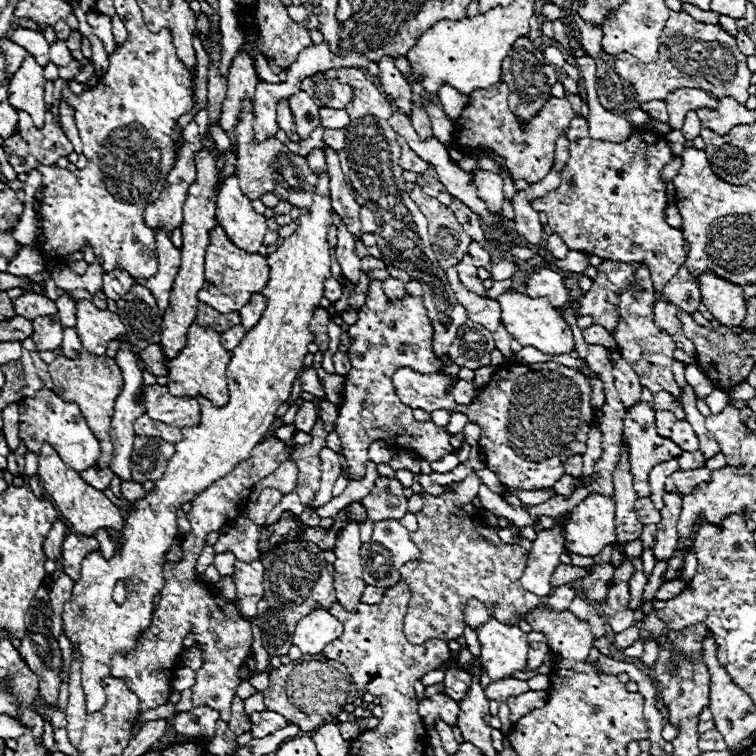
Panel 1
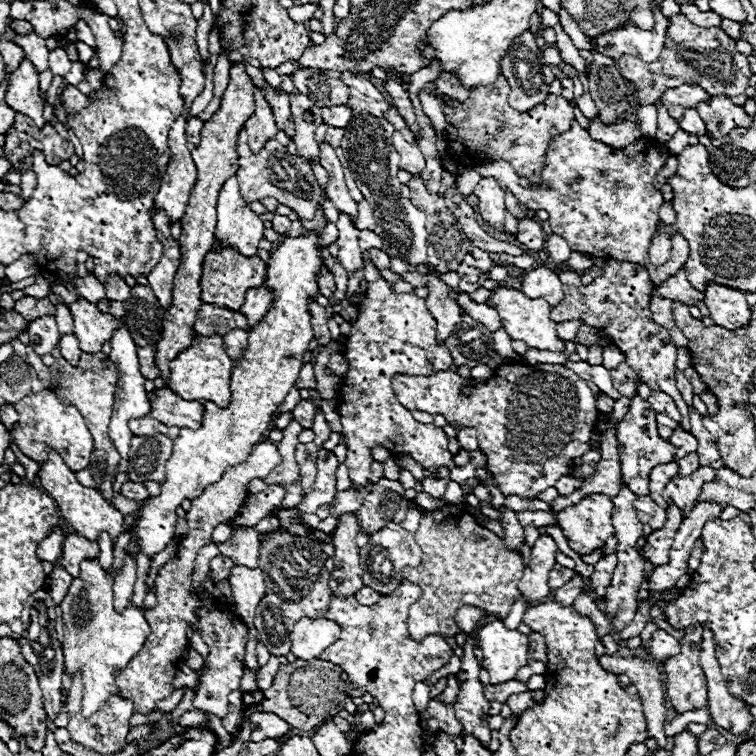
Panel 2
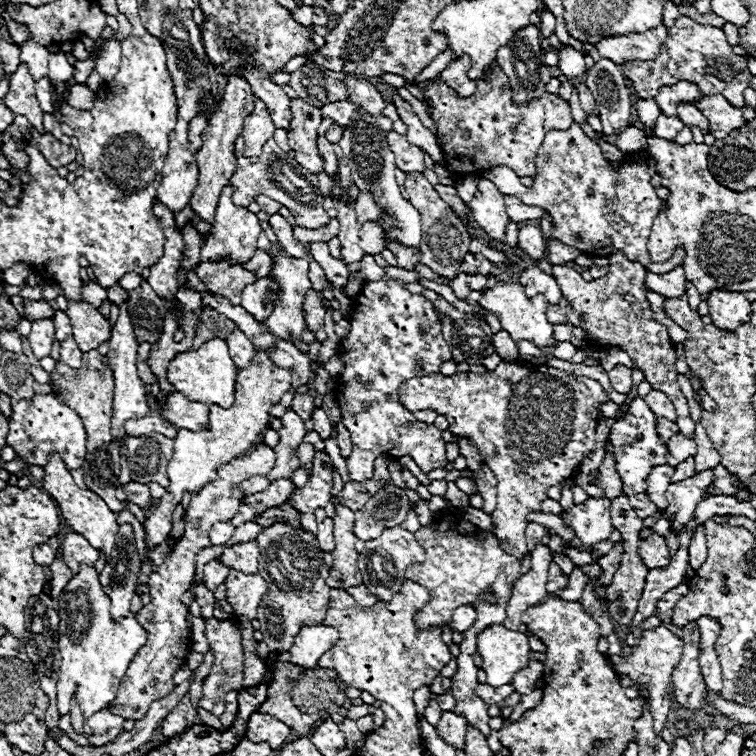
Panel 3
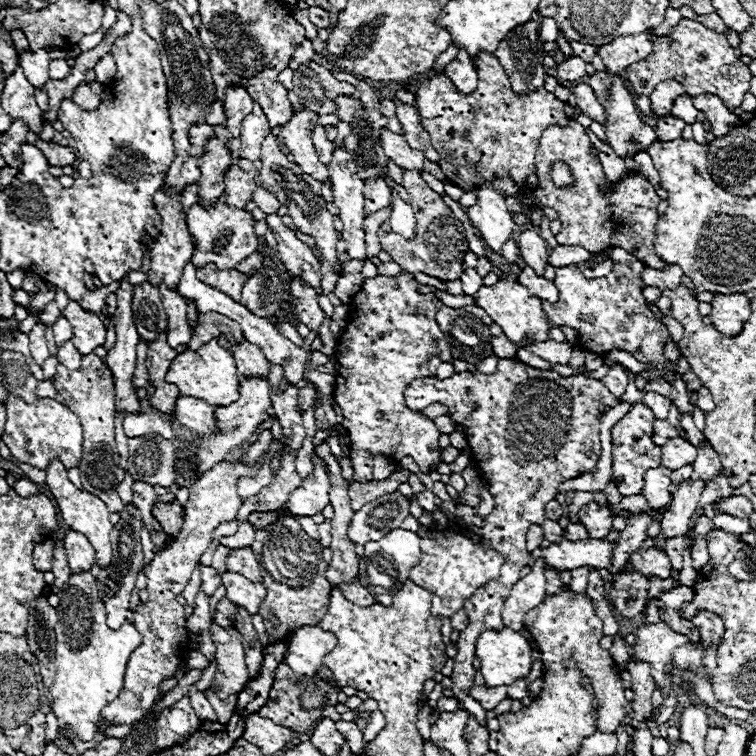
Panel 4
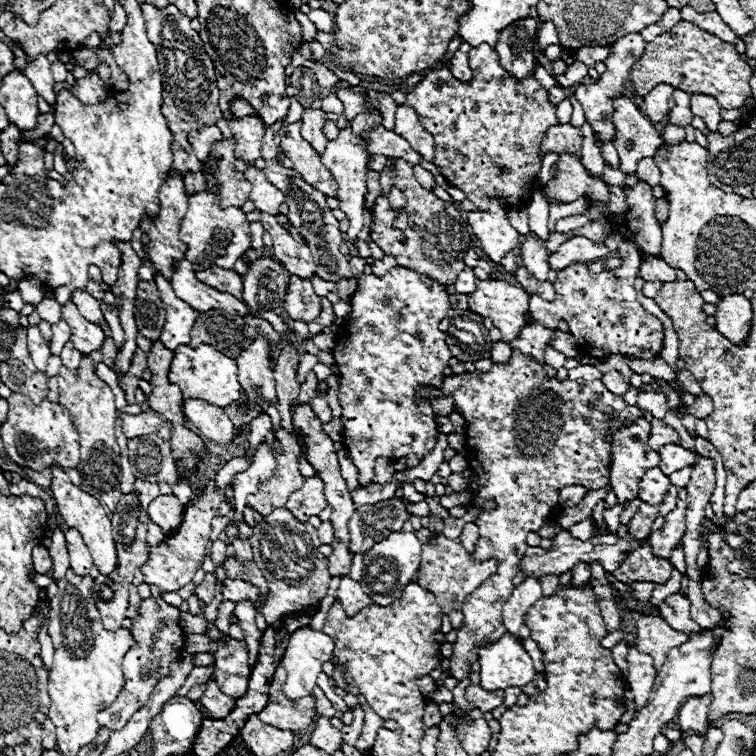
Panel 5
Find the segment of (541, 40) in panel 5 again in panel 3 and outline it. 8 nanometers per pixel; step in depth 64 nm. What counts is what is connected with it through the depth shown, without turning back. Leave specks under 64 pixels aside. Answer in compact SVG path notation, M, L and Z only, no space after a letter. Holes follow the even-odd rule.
M544 10L544 12L542 12L542 24L540 24L540 32L542 32L542 36L548 38L548 36L554 32L554 28L556 28L556 18L554 18L554 14Z

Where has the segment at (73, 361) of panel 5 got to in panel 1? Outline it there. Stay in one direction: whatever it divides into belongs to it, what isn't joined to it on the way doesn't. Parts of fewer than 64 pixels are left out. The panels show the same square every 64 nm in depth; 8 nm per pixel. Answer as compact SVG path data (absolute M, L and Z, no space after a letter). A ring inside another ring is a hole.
M66 328L64 330L64 342L62 342L60 348L62 348L64 356L68 356L68 358L74 358L80 352L82 342L80 342L80 338L78 338L78 334L76 334L74 328Z

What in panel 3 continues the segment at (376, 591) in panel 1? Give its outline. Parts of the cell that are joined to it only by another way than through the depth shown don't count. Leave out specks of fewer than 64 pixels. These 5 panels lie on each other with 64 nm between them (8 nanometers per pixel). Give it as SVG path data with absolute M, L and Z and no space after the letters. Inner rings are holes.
M364 584L354 586L352 590L348 590L348 594L352 594L352 598L356 600L356 604L360 604L360 606L372 606L378 600L374 594L370 594L370 590Z

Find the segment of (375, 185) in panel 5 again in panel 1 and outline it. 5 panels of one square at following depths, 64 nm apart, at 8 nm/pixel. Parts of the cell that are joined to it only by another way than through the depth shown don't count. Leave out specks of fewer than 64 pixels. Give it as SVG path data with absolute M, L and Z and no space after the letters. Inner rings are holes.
M362 206L360 216L362 216L362 234L374 234L374 232L378 230L378 224L376 224L376 220L374 220L372 210L368 210L366 206Z

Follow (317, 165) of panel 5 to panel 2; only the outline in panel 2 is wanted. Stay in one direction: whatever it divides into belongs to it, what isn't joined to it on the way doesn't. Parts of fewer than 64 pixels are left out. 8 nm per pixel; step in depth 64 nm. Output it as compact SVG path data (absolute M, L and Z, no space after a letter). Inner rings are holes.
M294 92L290 94L290 110L296 126L294 142L298 146L298 156L310 162L312 158L318 158L318 144L314 140L314 130L322 124L320 108L308 96Z

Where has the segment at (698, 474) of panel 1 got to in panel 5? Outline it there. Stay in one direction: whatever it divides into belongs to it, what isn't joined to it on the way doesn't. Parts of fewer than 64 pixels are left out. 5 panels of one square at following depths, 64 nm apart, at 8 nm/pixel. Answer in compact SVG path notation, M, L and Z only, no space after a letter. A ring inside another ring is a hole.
M682 488L678 492L676 508L670 514L664 516L662 528L650 534L650 544L652 544L656 556L670 558L670 552L672 552L674 544L686 532L686 510L688 510L688 492L686 492L686 488Z

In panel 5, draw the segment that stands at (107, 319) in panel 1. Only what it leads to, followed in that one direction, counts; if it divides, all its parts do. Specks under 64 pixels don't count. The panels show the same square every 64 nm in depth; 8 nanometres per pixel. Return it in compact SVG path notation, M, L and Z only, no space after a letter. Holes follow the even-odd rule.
M70 300L62 306L62 320L68 322L70 326L70 342L76 346L76 350L80 350L82 354L90 354L92 350L98 350L106 338L104 330L100 328L100 324L88 322L76 308L76 304Z

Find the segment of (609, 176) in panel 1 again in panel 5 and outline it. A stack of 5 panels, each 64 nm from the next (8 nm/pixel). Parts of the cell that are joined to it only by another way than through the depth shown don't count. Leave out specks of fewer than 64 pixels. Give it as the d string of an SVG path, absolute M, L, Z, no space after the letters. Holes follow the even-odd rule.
M558 124L550 126L546 130L544 142L540 146L540 158L546 154L556 152L556 154L574 154L576 158L582 158L582 132L578 126L572 124ZM638 180L636 186L624 186L626 210L608 218L612 232L618 232L622 238L630 240L642 256L660 256L662 232L654 216L656 200L652 186Z

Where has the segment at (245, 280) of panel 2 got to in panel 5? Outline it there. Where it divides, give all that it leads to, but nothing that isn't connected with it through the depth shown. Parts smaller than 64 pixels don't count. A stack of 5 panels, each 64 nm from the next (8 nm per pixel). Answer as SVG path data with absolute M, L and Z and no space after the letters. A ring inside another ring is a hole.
M212 266L208 270L198 272L198 278L200 278L200 282L204 282L220 292L228 292L238 300L242 296L242 276L236 274L234 270L220 270L218 266Z

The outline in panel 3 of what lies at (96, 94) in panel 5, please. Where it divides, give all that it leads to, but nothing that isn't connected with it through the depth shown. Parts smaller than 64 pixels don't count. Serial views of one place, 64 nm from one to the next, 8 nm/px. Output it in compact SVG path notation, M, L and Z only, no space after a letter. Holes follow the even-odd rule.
M74 84L66 90L66 104L76 110L90 110L94 106L94 92L82 84Z

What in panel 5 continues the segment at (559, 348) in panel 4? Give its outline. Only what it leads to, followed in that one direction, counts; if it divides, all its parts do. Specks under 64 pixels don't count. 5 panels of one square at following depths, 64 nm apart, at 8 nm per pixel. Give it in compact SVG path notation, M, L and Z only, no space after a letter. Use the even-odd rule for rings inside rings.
M546 344L544 348L544 364L550 364L552 368L562 368L566 362L566 356L552 348L552 344Z

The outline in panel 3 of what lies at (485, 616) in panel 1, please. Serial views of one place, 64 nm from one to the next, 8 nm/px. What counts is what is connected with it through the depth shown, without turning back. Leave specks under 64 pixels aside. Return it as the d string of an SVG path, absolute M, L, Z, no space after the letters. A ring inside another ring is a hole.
M460 606L452 616L452 628L456 632L466 632L476 618L476 610L472 606Z

